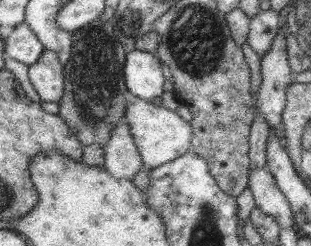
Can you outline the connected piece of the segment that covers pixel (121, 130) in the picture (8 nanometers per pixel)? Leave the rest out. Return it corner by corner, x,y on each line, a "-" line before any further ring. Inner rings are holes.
125,120
114,131
110,143
105,145
103,159
105,169
118,179
134,182
145,168
143,157
136,145
128,121

